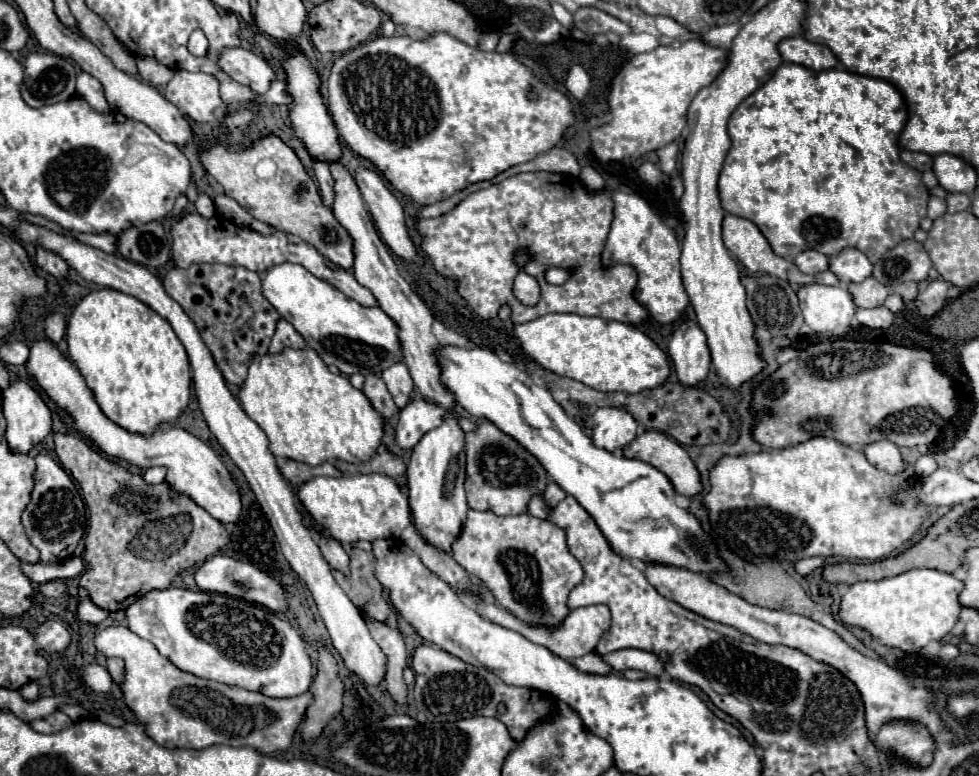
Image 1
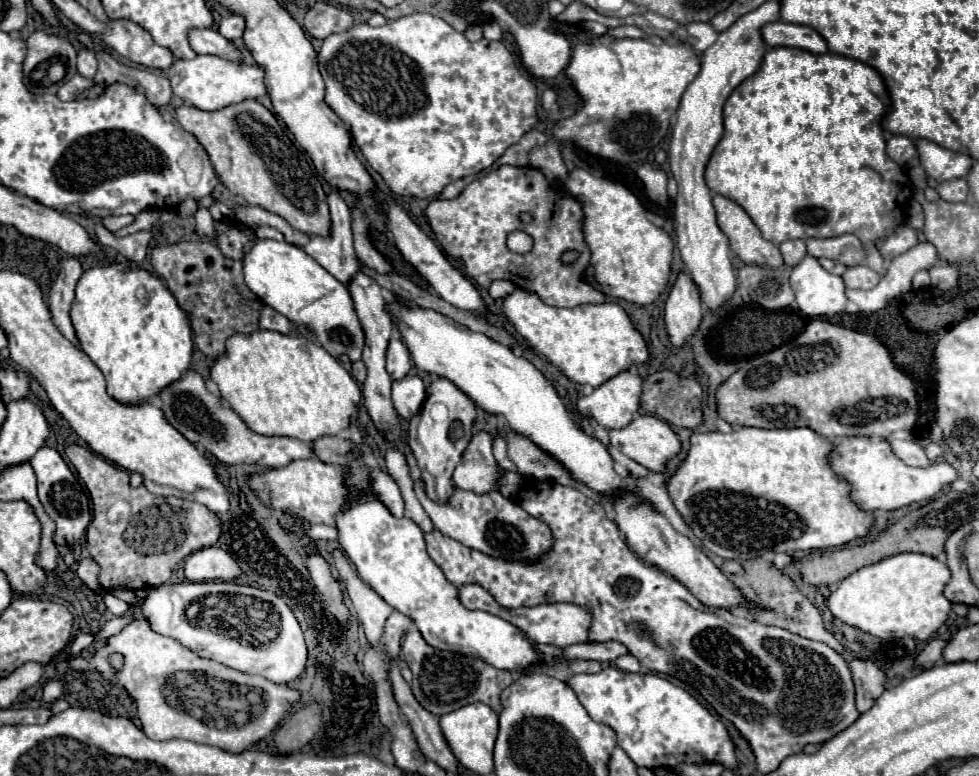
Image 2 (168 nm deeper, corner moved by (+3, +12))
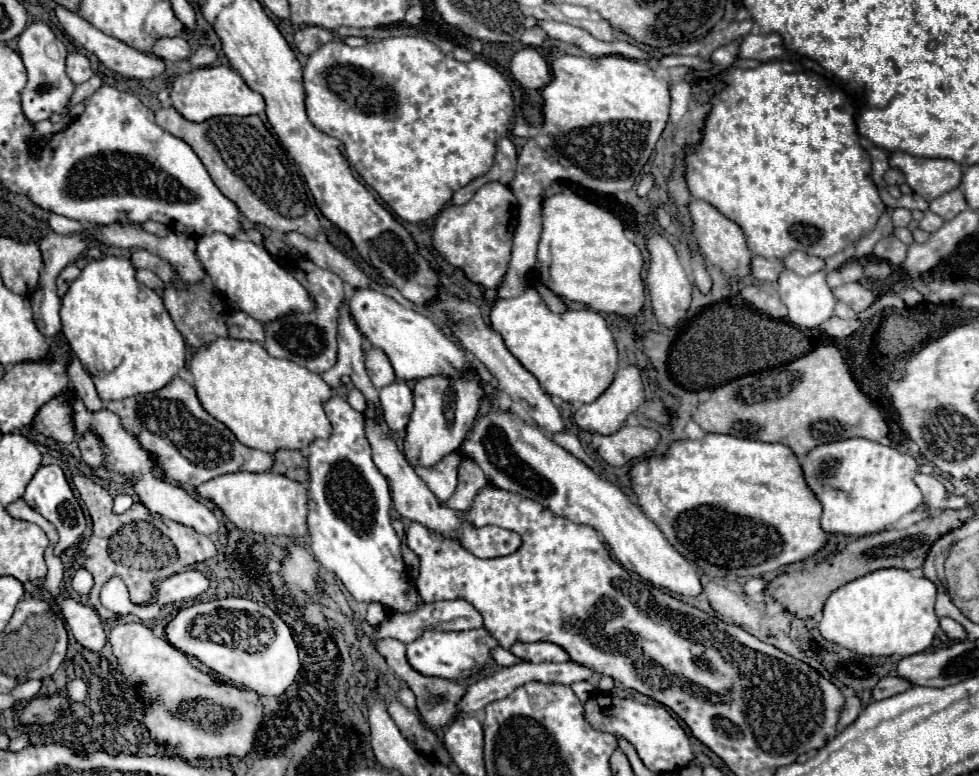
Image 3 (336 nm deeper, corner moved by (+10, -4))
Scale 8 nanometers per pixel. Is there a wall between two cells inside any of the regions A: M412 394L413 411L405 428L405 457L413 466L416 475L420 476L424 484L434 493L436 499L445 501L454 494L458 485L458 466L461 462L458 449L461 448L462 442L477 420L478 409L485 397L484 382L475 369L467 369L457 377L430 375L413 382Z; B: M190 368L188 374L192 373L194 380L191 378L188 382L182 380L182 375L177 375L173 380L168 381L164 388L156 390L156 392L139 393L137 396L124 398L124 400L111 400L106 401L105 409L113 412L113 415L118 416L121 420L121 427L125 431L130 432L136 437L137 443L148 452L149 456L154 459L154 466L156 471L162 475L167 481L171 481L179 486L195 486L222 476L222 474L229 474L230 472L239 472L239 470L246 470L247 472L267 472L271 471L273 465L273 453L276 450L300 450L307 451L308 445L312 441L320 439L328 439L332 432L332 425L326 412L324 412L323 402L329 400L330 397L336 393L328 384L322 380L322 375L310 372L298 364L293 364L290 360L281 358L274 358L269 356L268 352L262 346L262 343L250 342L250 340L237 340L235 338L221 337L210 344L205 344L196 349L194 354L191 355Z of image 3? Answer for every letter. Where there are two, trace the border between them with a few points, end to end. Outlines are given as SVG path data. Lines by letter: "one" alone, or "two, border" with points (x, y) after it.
A: two, border (457, 451), (455, 450), (444, 455), (432, 465), (417, 464), (413, 466)
B: two, border (191, 381), (199, 403), (239, 441), (272, 455)

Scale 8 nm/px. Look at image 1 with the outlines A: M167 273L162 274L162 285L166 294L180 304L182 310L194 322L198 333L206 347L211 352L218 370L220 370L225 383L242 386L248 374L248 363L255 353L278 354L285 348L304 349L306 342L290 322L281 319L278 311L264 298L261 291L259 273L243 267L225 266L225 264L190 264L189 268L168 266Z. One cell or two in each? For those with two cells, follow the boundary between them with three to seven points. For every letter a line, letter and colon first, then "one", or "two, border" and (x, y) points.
A: two, border (280, 318), (269, 341), (269, 352)

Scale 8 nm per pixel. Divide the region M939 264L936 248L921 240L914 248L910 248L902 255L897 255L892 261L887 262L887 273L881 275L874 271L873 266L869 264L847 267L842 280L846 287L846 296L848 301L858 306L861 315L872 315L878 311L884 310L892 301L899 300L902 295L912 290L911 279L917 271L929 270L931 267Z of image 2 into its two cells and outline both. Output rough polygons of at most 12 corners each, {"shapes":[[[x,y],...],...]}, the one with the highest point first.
{"shapes":[[[921,240],[887,262],[888,271],[870,290],[846,289],[861,315],[884,310],[911,291],[917,271],[939,261]],[[869,264],[847,267],[846,289],[875,288],[882,275]]]}

